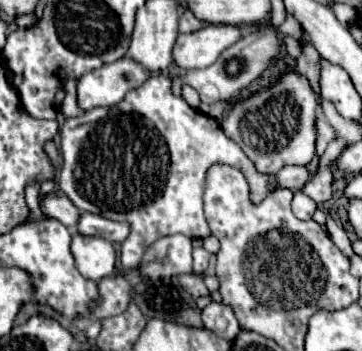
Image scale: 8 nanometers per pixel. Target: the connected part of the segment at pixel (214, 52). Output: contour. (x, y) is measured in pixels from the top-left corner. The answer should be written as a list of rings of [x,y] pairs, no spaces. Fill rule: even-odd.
[[[207,24],[197,32],[179,34],[173,48],[173,58],[177,66],[185,70],[207,68],[221,56],[223,50],[227,50],[239,38],[241,30],[237,26]]]

